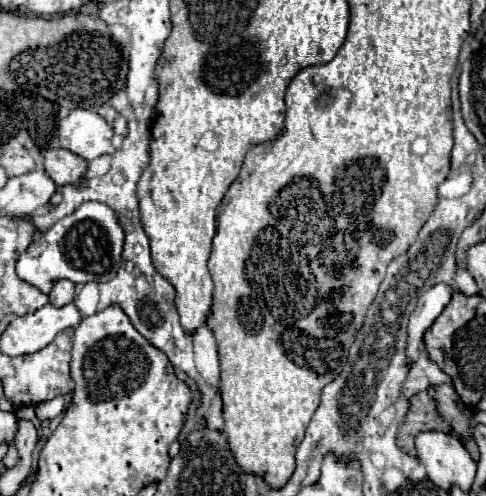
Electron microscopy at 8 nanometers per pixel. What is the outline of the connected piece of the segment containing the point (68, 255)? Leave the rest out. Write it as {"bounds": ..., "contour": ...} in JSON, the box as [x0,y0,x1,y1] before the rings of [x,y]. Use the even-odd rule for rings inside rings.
{"bounds":[16,202,124,294],"contour":[[[86,202],[70,216],[60,218],[20,254],[16,260],[16,274],[44,294],[48,294],[52,284],[60,278],[68,278],[74,284],[108,282],[122,266],[122,244],[124,230],[120,228],[116,214],[106,204]]]}

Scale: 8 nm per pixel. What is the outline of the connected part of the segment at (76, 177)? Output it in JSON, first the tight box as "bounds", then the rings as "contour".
{"bounds":[40,146,86,186],"contour":[[[54,146],[40,150],[40,154],[42,154],[46,174],[58,186],[76,184],[82,180],[84,172],[86,172],[86,160],[84,158],[68,152],[66,148],[54,148]]]}

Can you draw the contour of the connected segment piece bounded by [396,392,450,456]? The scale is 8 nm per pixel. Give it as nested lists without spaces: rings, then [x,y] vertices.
[[[420,392],[412,398],[410,404],[410,412],[404,418],[400,432],[398,432],[398,448],[408,452],[408,454],[416,454],[414,448],[414,438],[418,432],[424,430],[442,430],[442,432],[450,432],[448,422],[442,418],[442,414],[436,408],[436,402],[428,396],[428,392]]]

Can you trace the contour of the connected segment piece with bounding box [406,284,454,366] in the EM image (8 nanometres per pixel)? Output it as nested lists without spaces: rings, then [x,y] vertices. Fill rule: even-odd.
[[[436,284],[436,288],[430,288],[424,296],[420,296],[414,312],[410,314],[410,322],[408,322],[406,366],[412,366],[418,360],[420,346],[422,346],[422,336],[434,324],[434,320],[440,316],[440,312],[448,304],[452,292],[454,290],[450,286]]]

